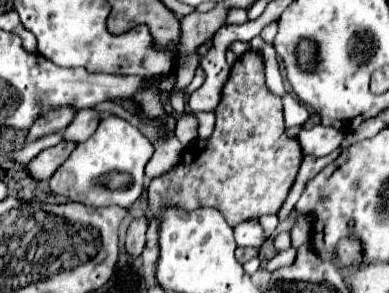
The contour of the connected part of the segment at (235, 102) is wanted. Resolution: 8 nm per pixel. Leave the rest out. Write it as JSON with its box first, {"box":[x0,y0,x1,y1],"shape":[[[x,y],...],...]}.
{"box":[149,51,301,227],"shape":[[[257,51],[241,55],[235,65],[231,67],[231,75],[223,85],[219,107],[215,109],[217,123],[213,135],[203,141],[197,139],[191,143],[179,165],[153,179],[149,185],[149,209],[151,215],[157,219],[161,217],[161,209],[165,205],[181,205],[183,209],[199,209],[199,207],[215,207],[221,211],[225,221],[235,227],[247,219],[257,219],[267,213],[277,213],[297,177],[301,165],[301,145],[297,139],[285,137],[285,119],[283,119],[283,103],[277,95],[273,95],[265,85],[265,65],[263,57]]]}

